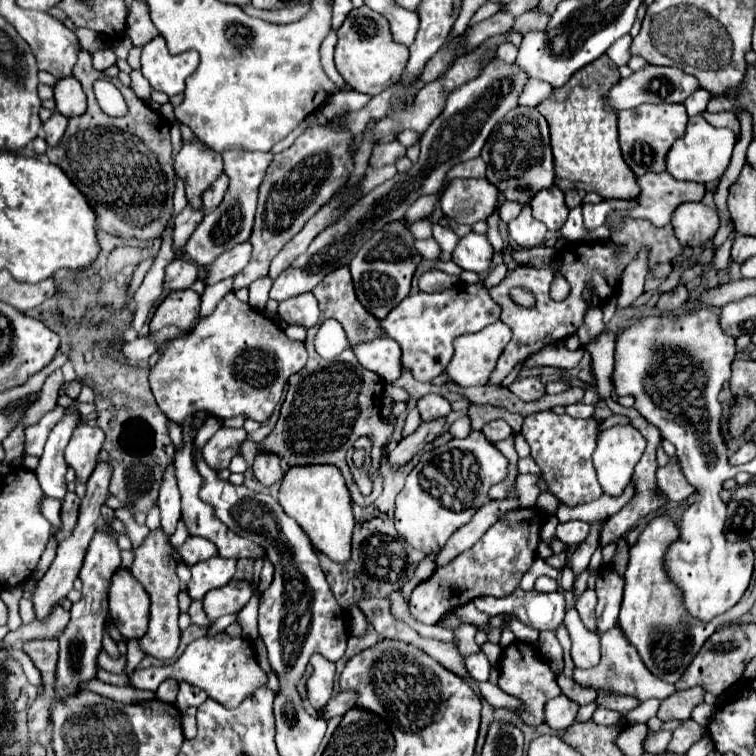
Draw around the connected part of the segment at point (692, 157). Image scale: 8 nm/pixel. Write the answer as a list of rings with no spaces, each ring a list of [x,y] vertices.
[[[703,116],[689,118],[687,132],[681,136],[667,156],[667,172],[677,180],[697,180],[701,184],[717,182],[729,166],[735,146],[735,134],[729,128],[715,128]]]

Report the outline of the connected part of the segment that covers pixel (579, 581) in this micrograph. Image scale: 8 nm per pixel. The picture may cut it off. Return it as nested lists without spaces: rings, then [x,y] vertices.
[[[587,568],[576,578],[576,581],[573,585],[573,590],[576,599],[578,599],[583,594],[583,592],[587,589],[587,581],[591,575],[590,572],[591,570]]]

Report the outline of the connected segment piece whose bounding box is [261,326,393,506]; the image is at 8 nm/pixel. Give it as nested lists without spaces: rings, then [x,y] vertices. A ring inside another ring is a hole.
[[[319,326],[309,328],[307,332],[307,352],[309,360],[305,368],[289,378],[285,402],[281,404],[281,416],[273,432],[261,442],[261,448],[269,448],[269,452],[277,452],[281,460],[289,466],[301,466],[301,464],[337,464],[347,478],[347,488],[351,492],[353,502],[359,506],[369,506],[373,502],[373,496],[363,496],[353,482],[353,476],[349,472],[349,466],[345,462],[347,450],[353,446],[353,442],[361,436],[367,436],[371,442],[375,442],[377,456],[381,456],[381,446],[391,438],[393,424],[385,424],[381,416],[381,396],[383,396],[383,380],[367,372],[357,364],[357,358],[353,356],[353,350],[345,350],[335,360],[323,360],[315,348],[313,338]],[[309,444],[313,444],[313,454],[309,456]]]

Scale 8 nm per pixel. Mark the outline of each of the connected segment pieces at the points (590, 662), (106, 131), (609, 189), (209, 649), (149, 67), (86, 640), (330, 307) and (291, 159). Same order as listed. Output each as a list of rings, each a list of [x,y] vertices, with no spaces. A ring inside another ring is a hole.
[[[575,608],[566,611],[564,624],[573,642],[573,664],[579,668],[595,668],[599,664],[599,634],[585,628]]]
[[[83,52],[77,56],[73,66],[73,76],[81,82],[87,94],[87,112],[83,116],[69,118],[69,126],[55,148],[47,150],[47,158],[57,164],[67,178],[77,186],[77,190],[89,200],[89,206],[97,214],[97,228],[111,236],[119,238],[155,238],[161,236],[167,222],[173,216],[173,158],[171,158],[171,140],[169,128],[171,122],[161,114],[153,112],[141,98],[133,94],[131,88],[123,86],[119,78],[111,78],[113,84],[119,86],[125,102],[129,104],[129,112],[123,118],[111,118],[101,112],[95,96],[93,82],[99,78],[107,78],[103,72],[93,68],[91,54]]]
[[[603,54],[593,64],[587,64],[585,68],[575,72],[565,86],[553,88],[551,96],[545,98],[537,106],[537,110],[549,122],[551,148],[553,148],[555,172],[557,172],[555,186],[559,186],[563,192],[577,188],[577,190],[585,190],[585,192],[597,192],[601,198],[633,198],[633,196],[637,196],[637,192],[639,192],[637,180],[635,180],[631,168],[625,164],[625,160],[621,156],[619,142],[617,142],[617,112],[607,110],[607,106],[605,106],[607,104],[605,96],[619,80],[621,80],[621,74],[619,74],[617,66],[609,60],[607,54]]]
[[[225,632],[217,634],[215,638],[199,638],[199,640],[191,642],[185,648],[183,656],[171,664],[149,666],[149,668],[135,670],[133,674],[129,674],[129,680],[133,682],[135,688],[151,690],[151,692],[155,692],[161,682],[173,680],[173,678],[179,684],[187,682],[187,684],[193,684],[193,686],[205,690],[209,694],[209,698],[217,700],[225,708],[235,708],[237,704],[241,704],[241,700],[245,700],[245,696],[249,696],[249,692],[253,692],[253,688],[267,684],[265,672],[255,662],[253,642],[247,638],[231,638]]]
[[[155,36],[149,44],[143,46],[141,54],[141,72],[153,86],[153,90],[165,92],[167,96],[181,94],[185,90],[185,80],[197,70],[199,54],[187,50],[181,54],[169,54],[165,40]]]
[[[109,526],[97,530],[97,534],[91,538],[91,544],[85,552],[83,566],[79,570],[79,580],[83,582],[83,598],[73,604],[71,608],[71,620],[65,628],[65,632],[59,638],[59,664],[57,664],[57,696],[67,696],[71,692],[77,692],[77,684],[83,680],[93,680],[97,672],[97,654],[101,650],[101,638],[103,638],[103,622],[107,620],[107,592],[111,586],[113,574],[121,568],[119,558],[119,546],[117,542],[105,534]]]
[[[349,266],[337,268],[333,272],[329,272],[321,284],[317,284],[317,288],[313,288],[315,298],[319,300],[319,308],[321,308],[321,316],[319,316],[319,324],[327,318],[335,318],[343,324],[343,330],[347,334],[349,344],[359,344],[361,340],[373,340],[377,336],[383,336],[381,328],[379,328],[379,320],[375,316],[369,316],[369,312],[365,312],[365,308],[359,304],[355,290],[353,290],[353,282],[351,282],[351,274],[349,274]]]
[[[315,126],[303,132],[293,146],[275,154],[267,174],[259,186],[259,206],[255,214],[253,232],[249,244],[253,246],[249,264],[233,278],[231,292],[247,288],[257,278],[267,276],[269,264],[277,252],[305,226],[305,222],[325,206],[333,192],[337,192],[353,172],[353,158],[349,154],[349,144],[353,136],[345,128],[333,130],[329,126]]]

